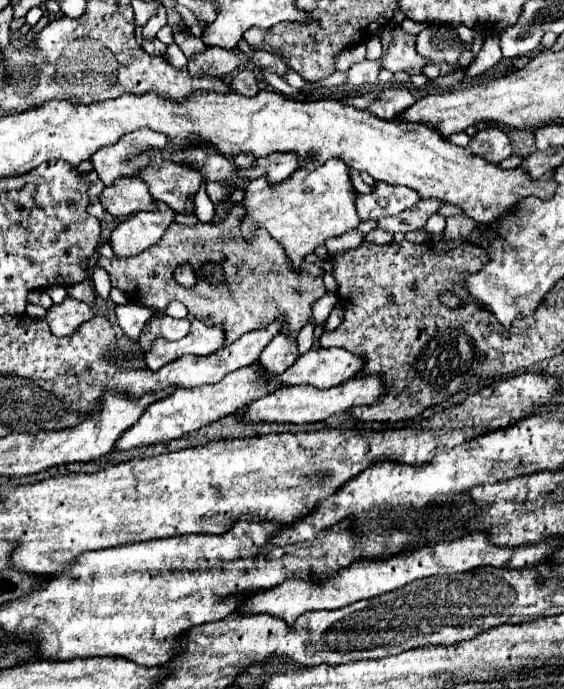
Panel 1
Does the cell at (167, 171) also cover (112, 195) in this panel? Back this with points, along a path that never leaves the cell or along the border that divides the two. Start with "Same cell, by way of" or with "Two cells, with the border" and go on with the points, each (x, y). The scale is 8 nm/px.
Two cells, with the border (137, 177), (140, 177), (144, 182), (146, 182), (146, 184), (149, 186), (150, 194), (153, 195), (153, 199), (157, 201)

